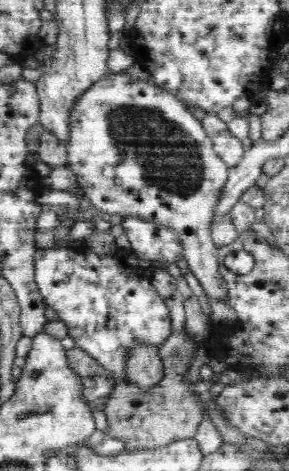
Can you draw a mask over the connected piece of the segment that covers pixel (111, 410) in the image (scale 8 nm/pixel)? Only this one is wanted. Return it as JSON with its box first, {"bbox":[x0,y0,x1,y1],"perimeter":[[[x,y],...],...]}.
{"bbox":[105,334,203,450],"perimeter":[[[171,334],[159,345],[158,354],[164,364],[164,377],[150,389],[137,387],[129,381],[119,381],[113,387],[112,396],[105,407],[107,436],[125,443],[125,450],[153,449],[176,440],[194,438],[203,420],[203,406],[199,394],[192,392],[190,382],[183,381],[183,373],[195,358],[195,344],[187,334]]]}

